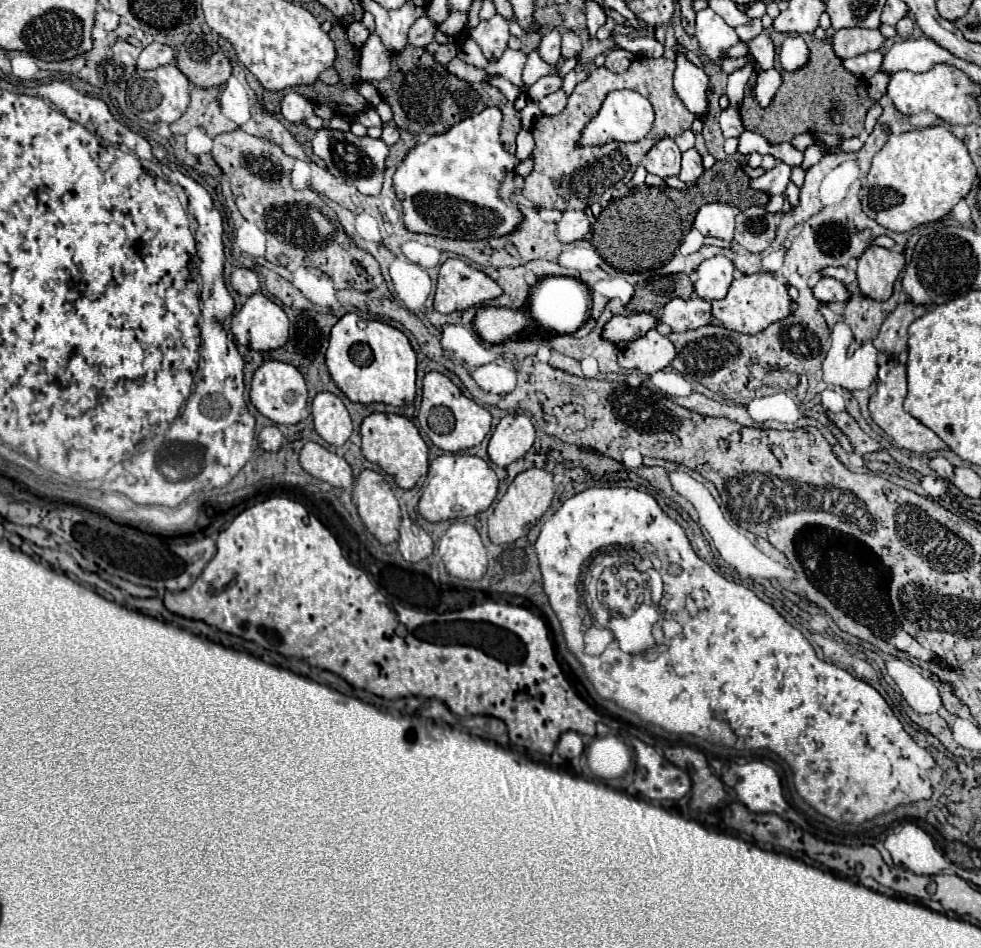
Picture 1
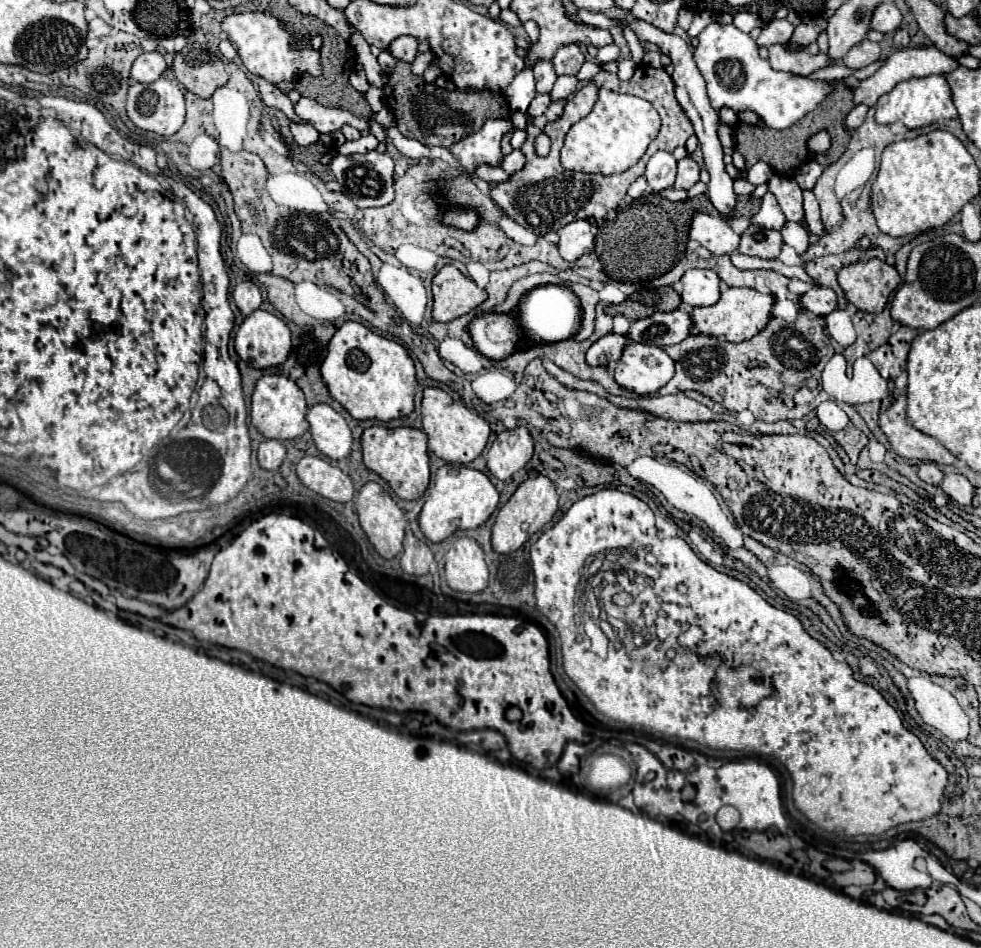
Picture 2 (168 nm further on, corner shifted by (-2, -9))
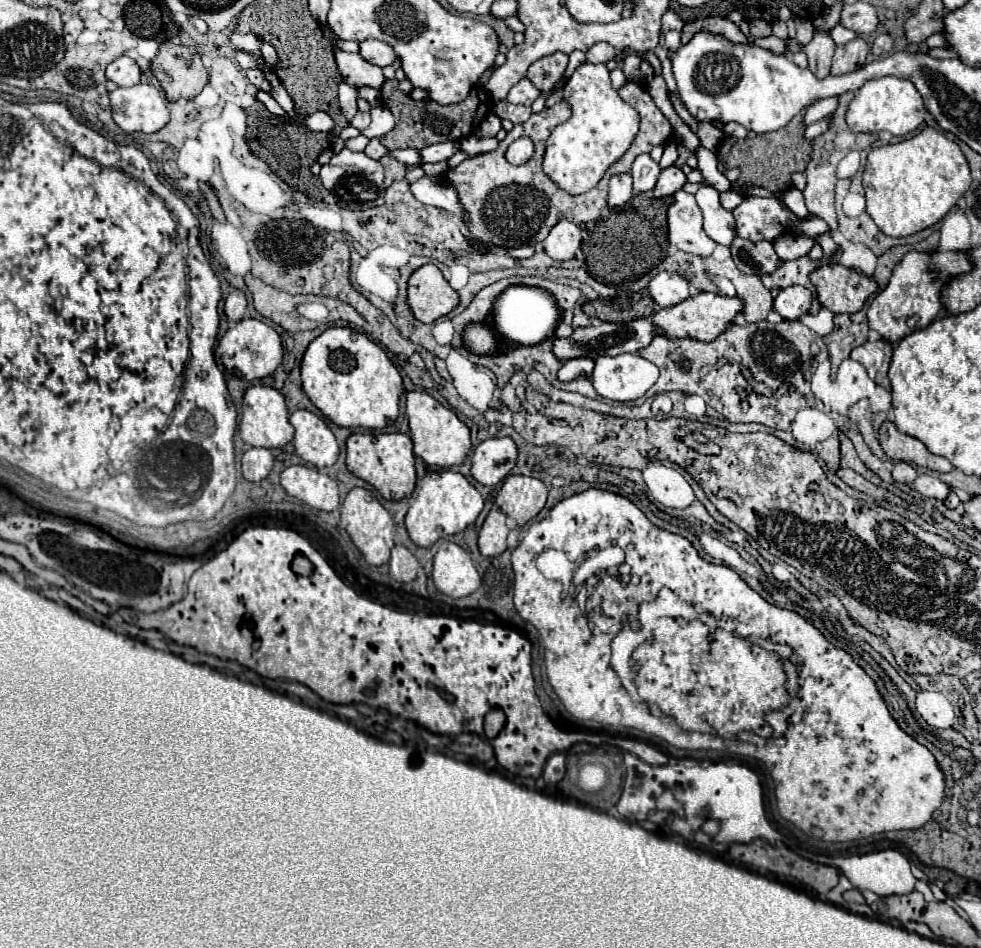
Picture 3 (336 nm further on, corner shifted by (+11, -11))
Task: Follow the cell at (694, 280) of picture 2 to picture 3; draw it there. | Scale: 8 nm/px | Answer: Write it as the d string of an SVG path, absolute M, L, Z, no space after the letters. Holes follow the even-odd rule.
M663 271L649 281L647 291L659 307L673 307L689 297L689 283L679 273Z

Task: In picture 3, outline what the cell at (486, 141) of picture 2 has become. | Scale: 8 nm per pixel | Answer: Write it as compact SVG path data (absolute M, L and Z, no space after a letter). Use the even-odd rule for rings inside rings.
M489 115L479 127L479 137L495 137L499 131L501 131L501 119L497 115Z

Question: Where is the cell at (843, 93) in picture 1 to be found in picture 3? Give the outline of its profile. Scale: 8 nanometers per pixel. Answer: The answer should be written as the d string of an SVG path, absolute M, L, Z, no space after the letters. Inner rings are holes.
M805 111L797 113L789 127L781 127L781 131L769 131L765 135L757 135L755 139L735 139L725 137L717 149L717 157L725 167L739 167L741 175L735 183L731 183L731 189L741 193L741 189L747 187L765 187L769 191L785 191L791 187L791 175L797 171L805 171L805 165L811 155L811 143L803 137L805 125L803 125Z

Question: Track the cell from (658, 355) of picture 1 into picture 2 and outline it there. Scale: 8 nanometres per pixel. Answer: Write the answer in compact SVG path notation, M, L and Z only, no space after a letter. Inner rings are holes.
M628 343L612 373L622 387L638 395L650 395L672 379L674 361L662 347Z

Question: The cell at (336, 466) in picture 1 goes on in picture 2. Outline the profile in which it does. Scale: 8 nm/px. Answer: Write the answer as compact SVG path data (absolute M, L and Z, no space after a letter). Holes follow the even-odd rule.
M314 455L302 457L298 461L296 473L308 489L336 503L346 503L354 495L352 479L322 457L314 457Z

